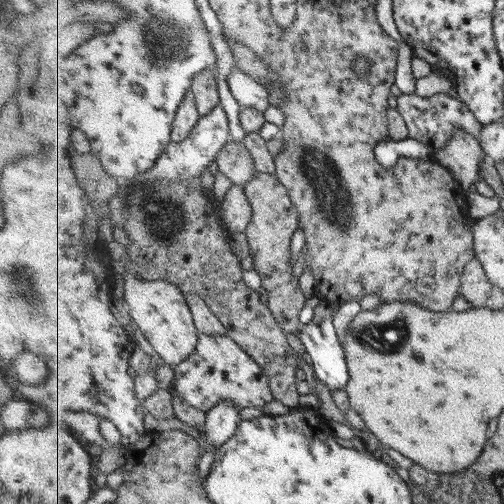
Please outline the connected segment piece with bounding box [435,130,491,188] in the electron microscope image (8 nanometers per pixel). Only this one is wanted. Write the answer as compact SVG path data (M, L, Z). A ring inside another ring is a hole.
M465 130L455 132L445 144L445 148L435 152L435 156L438 162L448 168L458 182L463 184L463 188L469 188L482 180L481 164L488 162L490 165L491 161L478 138Z

